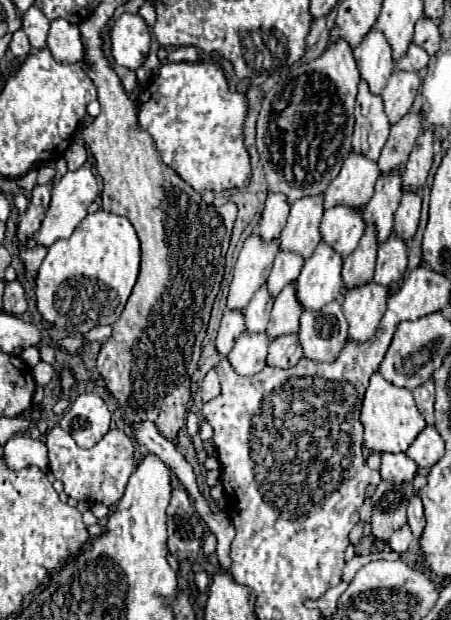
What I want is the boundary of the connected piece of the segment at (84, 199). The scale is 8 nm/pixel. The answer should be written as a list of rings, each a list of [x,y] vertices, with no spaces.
[[[89,162],[83,168],[79,168],[75,172],[67,172],[65,176],[61,176],[57,182],[53,182],[51,206],[47,208],[47,216],[45,216],[39,232],[27,242],[27,246],[35,246],[35,244],[51,246],[55,240],[69,238],[73,234],[73,230],[79,226],[79,222],[87,216],[87,208],[97,196],[99,196],[99,184],[97,184],[97,178],[95,178]]]

